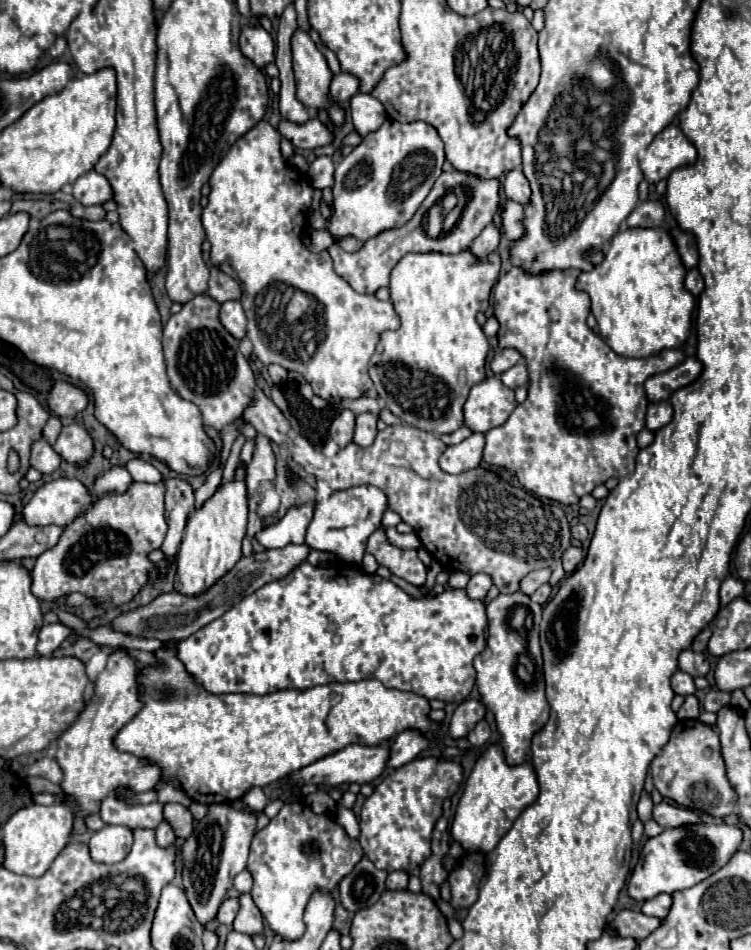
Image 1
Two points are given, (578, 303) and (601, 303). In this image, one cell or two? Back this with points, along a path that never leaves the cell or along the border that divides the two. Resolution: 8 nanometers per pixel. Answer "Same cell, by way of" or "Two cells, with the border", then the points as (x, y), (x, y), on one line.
Two cells, with the border (581, 271), (575, 287), (579, 291), (584, 291), (588, 294), (591, 300), (591, 313)

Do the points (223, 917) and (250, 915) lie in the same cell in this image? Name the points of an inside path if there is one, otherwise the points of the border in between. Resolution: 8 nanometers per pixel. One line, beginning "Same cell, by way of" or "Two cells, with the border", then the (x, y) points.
Two cells, with the border (233, 925), (237, 913), (240, 911), (240, 901), (237, 895)

